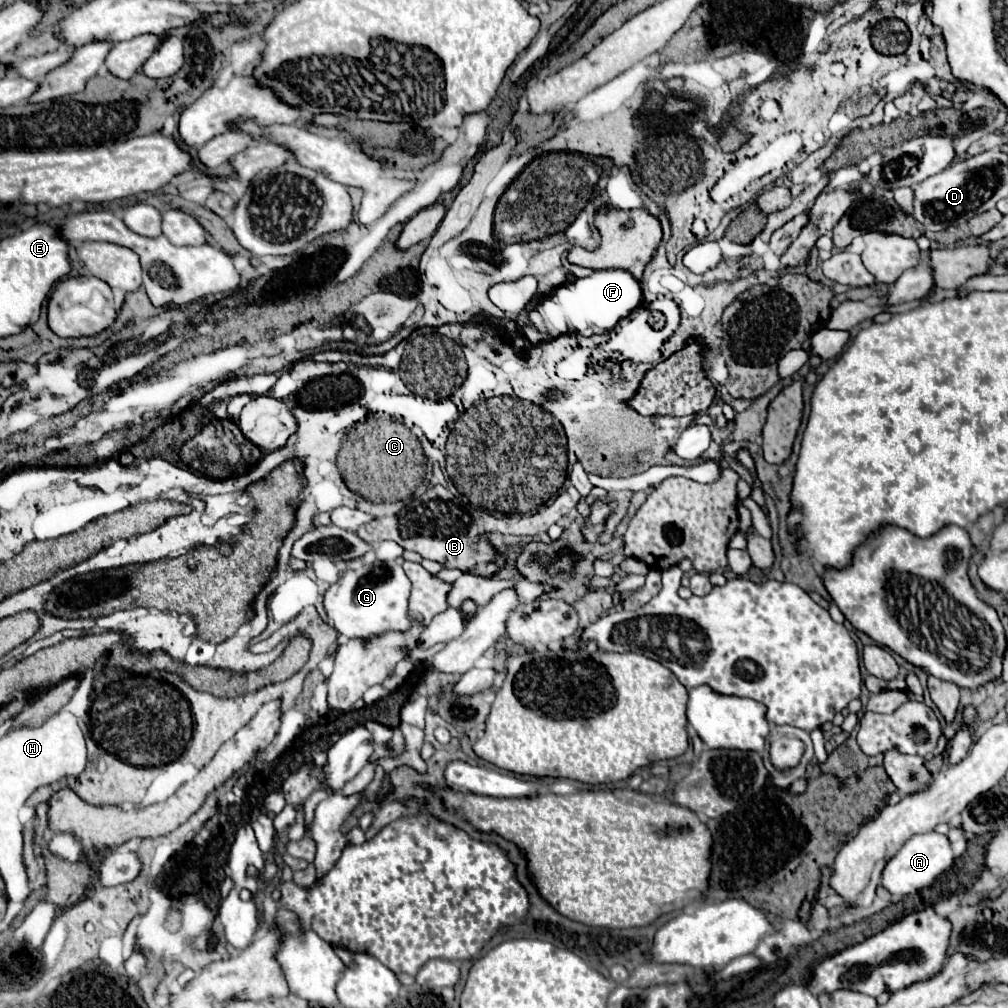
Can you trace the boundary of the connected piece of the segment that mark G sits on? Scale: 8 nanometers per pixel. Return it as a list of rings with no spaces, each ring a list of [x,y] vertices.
[[[379,563],[347,571],[335,585],[325,593],[325,609],[333,619],[335,629],[347,639],[371,639],[387,631],[409,631],[409,591],[411,581],[407,579],[399,563]]]

